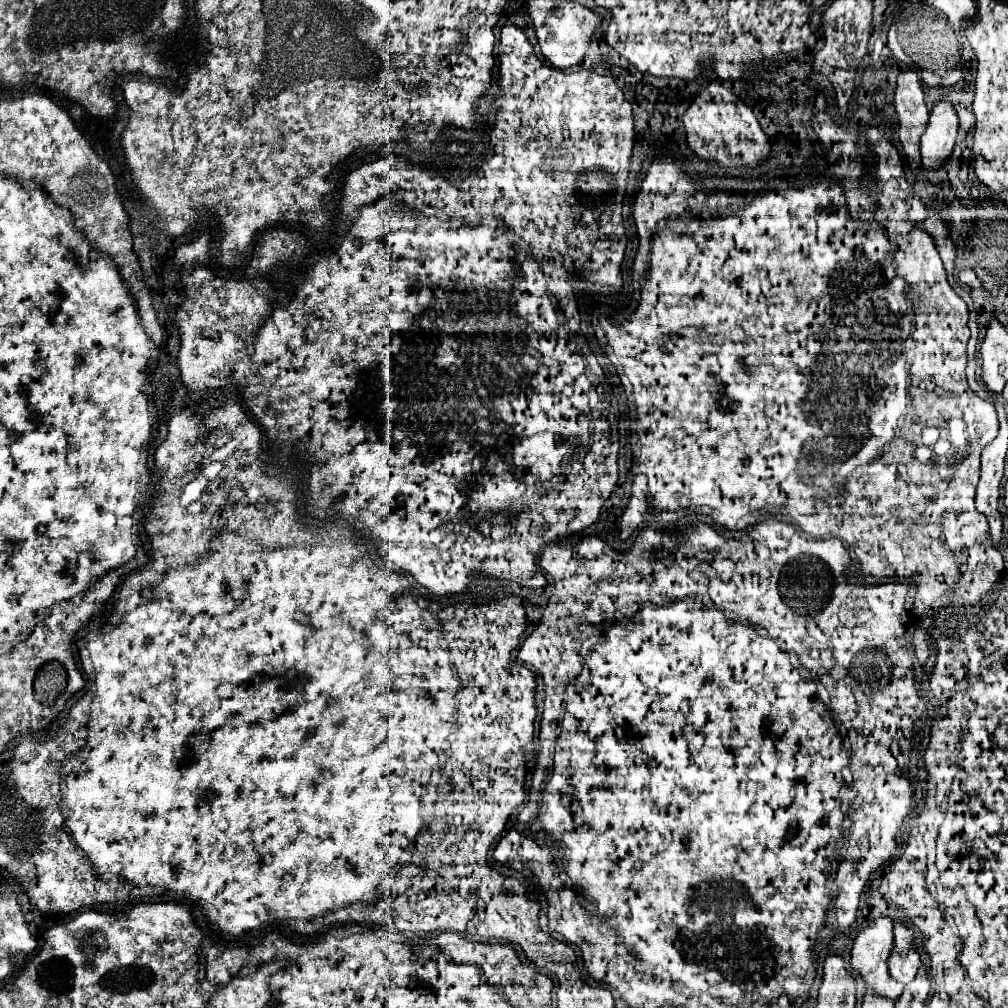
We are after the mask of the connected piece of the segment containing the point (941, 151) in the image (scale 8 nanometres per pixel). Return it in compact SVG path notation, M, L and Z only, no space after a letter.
M940 101L930 111L928 127L920 141L922 165L926 171L942 169L952 157L958 136L958 117L948 101Z

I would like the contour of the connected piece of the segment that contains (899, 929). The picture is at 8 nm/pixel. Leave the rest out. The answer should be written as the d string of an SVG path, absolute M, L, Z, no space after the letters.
M894 921L894 949L890 951L888 959L890 975L894 975L898 983L908 985L916 977L918 967L920 957L912 929L902 921Z

